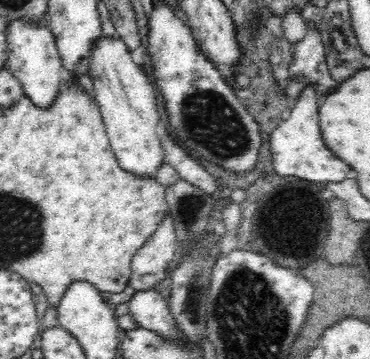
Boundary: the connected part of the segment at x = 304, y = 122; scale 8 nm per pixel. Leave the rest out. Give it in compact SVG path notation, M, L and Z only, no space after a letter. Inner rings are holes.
M308 82L295 97L295 106L290 117L278 124L270 139L272 157L276 173L310 179L310 181L342 181L350 175L352 167L334 155L326 145L324 133L320 127L320 84Z

